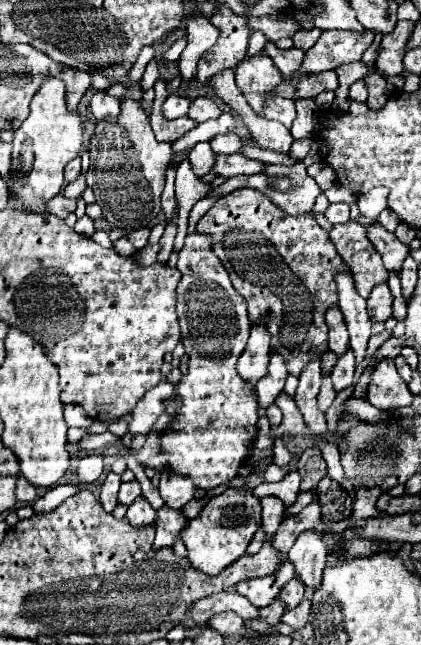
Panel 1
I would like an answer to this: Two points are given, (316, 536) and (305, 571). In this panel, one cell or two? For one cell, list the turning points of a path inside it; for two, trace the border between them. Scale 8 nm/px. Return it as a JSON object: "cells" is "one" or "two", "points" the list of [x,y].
{"cells":"one","points":[[310,553]]}

